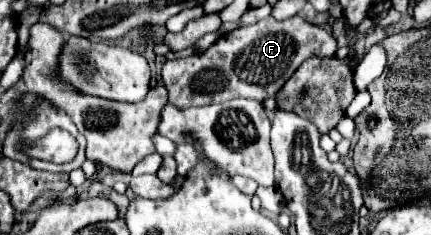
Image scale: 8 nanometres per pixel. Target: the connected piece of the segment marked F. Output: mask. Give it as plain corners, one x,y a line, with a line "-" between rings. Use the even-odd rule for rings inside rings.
268,16
258,24
232,30
224,34
204,54
168,60
162,66
162,80
168,88
170,102
178,108
210,106
234,98
252,98
262,102
274,96
296,68
316,56
328,58
336,52
336,40
320,26
306,22
302,16
292,16
284,22

